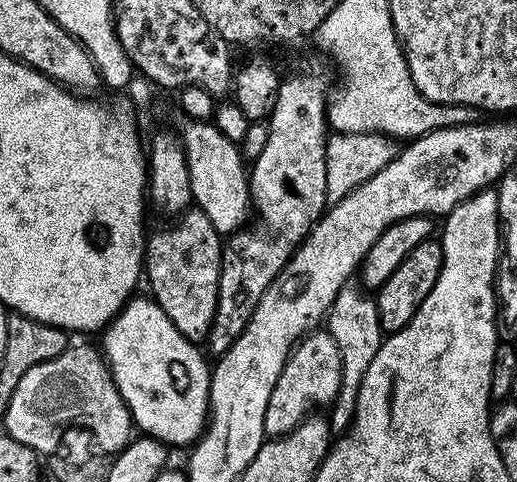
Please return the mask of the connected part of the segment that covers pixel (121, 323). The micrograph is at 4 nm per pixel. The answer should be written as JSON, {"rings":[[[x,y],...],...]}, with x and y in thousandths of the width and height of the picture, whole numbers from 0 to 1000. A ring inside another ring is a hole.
{"rings":[[[282,620],[248,622],[244,635],[230,645],[230,654],[197,691],[201,697],[195,728],[207,749],[207,761],[215,768],[219,793],[253,855],[259,886],[275,902],[313,913],[325,925],[369,925],[393,902],[404,869],[408,763],[393,749],[395,732],[385,732],[377,724],[383,720],[371,707],[360,705],[342,685],[342,676],[335,676],[335,668],[327,668],[319,643],[311,643],[311,635],[300,629],[298,620]]]}

